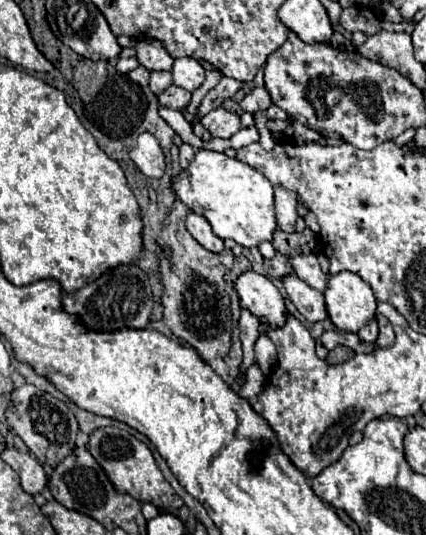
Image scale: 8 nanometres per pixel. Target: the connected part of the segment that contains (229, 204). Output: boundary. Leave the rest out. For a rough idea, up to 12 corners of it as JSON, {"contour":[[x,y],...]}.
{"contour":[[197,151],[171,187],[243,247],[279,229],[271,183]]}

